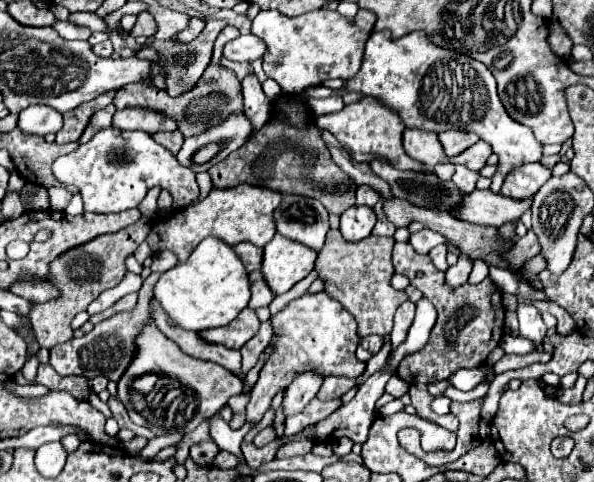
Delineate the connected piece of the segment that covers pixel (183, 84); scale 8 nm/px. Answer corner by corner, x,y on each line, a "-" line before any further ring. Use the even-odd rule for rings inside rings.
209,20
209,22
205,24
203,32
201,32
195,40
191,40
191,42
181,42
179,38
167,38
167,40
157,40
157,38
155,38
149,46
159,54
159,60
151,62
149,80
145,78
145,80
141,80
141,82
147,84
147,86
153,86
155,76
159,76
159,72
161,72
161,68
163,68
163,70
165,70
165,86
167,86
165,90
167,90
169,96
179,96
179,94
183,94
185,90
189,90
189,88
201,78
203,70
207,68
207,64
209,64
209,60
211,60
213,42
215,42
215,38
217,38
217,34
221,32
223,26
225,26
223,20

